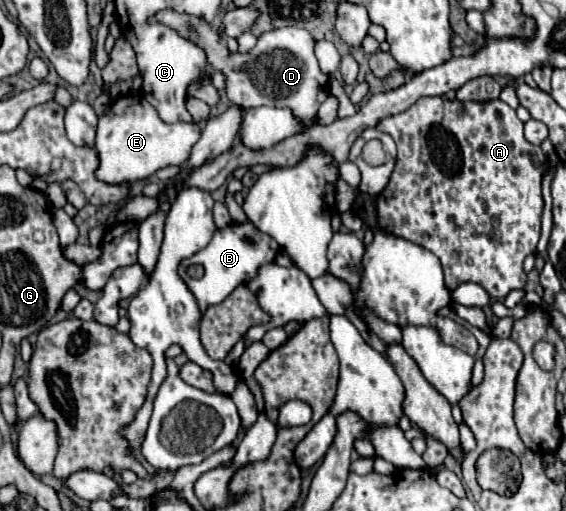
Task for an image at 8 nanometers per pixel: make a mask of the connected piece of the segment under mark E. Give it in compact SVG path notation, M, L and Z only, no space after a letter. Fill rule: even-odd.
M121 96L115 102L111 102L111 110L99 118L99 126L97 126L97 140L95 140L95 148L99 152L99 170L97 170L97 178L107 182L107 184L121 184L121 182L135 182L141 178L149 178L153 176L157 170L165 168L165 166L183 166L189 158L189 152L193 148L193 144L199 140L199 126L197 124L187 124L187 122L177 122L177 124L167 124L159 118L157 110L153 106L149 106L149 102L145 102L143 96Z

